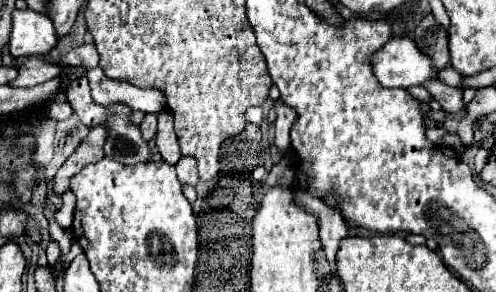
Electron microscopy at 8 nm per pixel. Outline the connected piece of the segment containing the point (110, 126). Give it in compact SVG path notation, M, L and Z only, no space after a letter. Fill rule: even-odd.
M111 103L105 109L105 155L123 165L139 165L151 161L151 147L141 137L139 125L131 121L131 107L125 103Z

